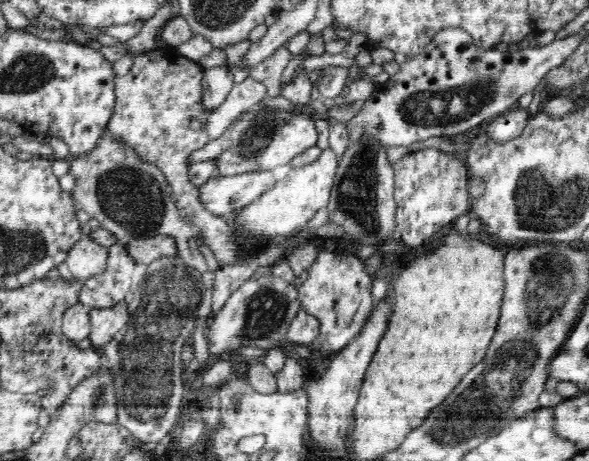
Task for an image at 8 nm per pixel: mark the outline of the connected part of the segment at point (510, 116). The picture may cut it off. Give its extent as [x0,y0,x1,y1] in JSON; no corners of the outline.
[483,107,530,143]

